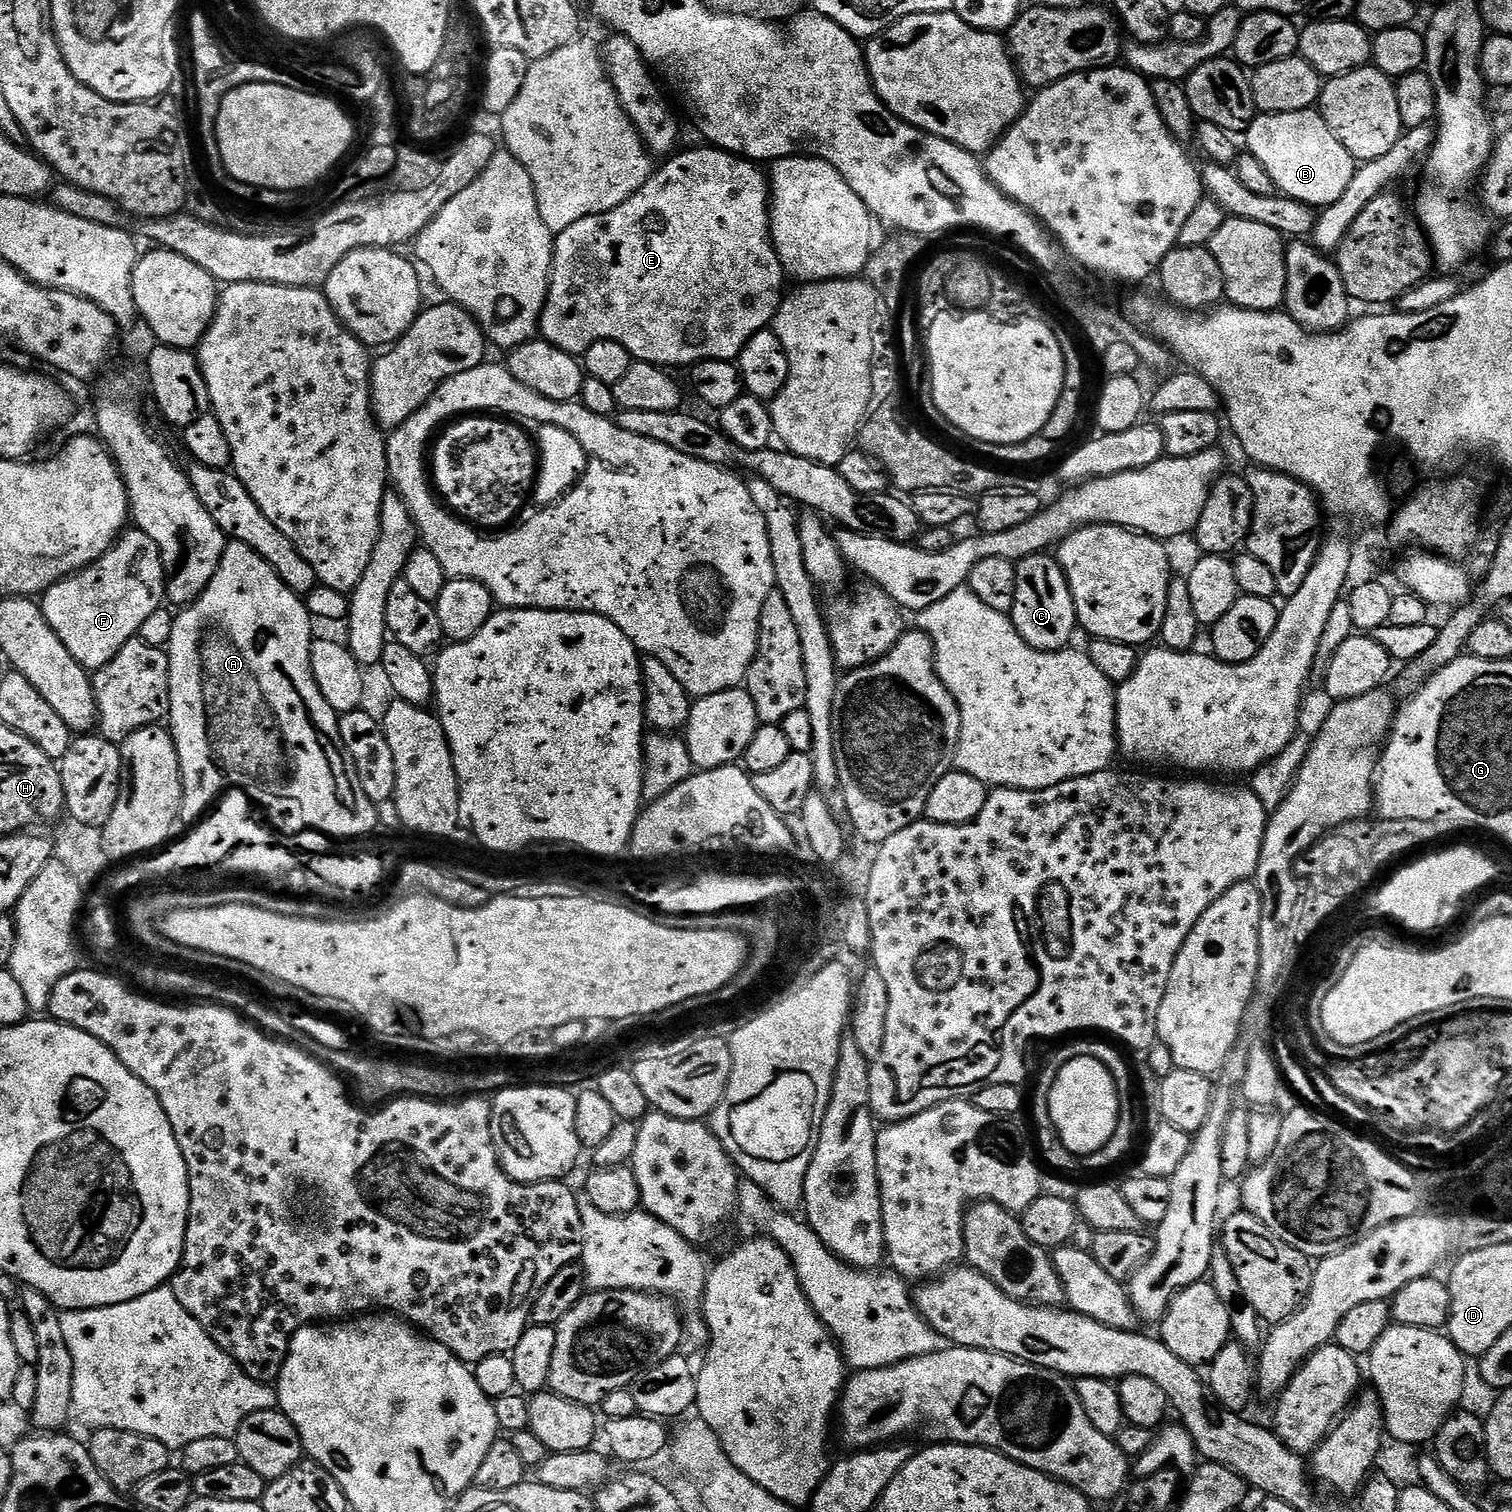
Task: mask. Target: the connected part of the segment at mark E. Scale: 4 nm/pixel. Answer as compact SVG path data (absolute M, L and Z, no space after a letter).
M703 146L704 148L696 148L693 152L681 151L679 154L673 155L667 161L668 164L664 169L653 171L652 175L648 177L644 187L638 189L632 197L626 202L622 202L614 210L603 212L600 216L591 216L577 224L571 224L566 231L559 233L555 237L554 247L552 250L552 278L548 286L548 300L544 304L544 312L540 315L540 327L538 329L539 335L543 337L547 343L551 344L553 348L558 348L562 352L569 354L583 354L588 351L590 346L594 346L603 340L610 342L618 342L621 346L631 354L633 361L641 364L653 364L657 368L663 370L673 370L672 368L684 368L695 366L704 363L705 360L726 360L729 362L735 361L741 350L746 346L746 342L750 342L750 338L754 338L754 334L765 331L775 321L776 312L779 310L782 303L782 295L780 291L784 288L784 280L786 281L786 273L784 268L780 265L780 260L776 257L776 248L772 244L770 229L768 227L768 210L770 207L770 184L764 176L759 172L755 163L749 162L741 157L734 156L730 152L722 152L719 148L711 146Z

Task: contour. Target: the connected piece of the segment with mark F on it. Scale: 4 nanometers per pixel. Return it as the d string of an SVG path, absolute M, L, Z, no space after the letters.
M128 530L92 567L43 593L42 607L46 622L68 653L86 670L99 670L113 660L122 646L139 637L142 622L165 600L164 563L154 538L139 530Z

